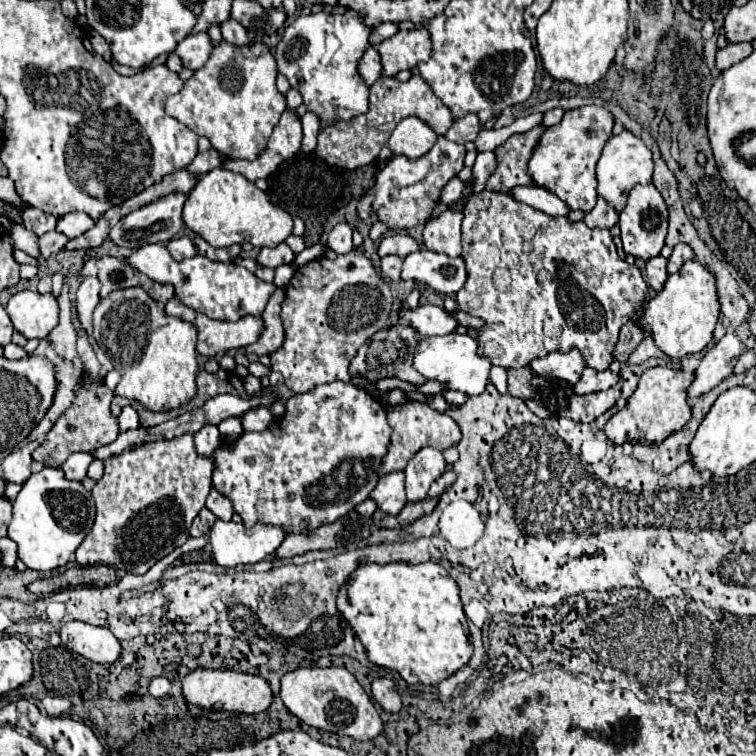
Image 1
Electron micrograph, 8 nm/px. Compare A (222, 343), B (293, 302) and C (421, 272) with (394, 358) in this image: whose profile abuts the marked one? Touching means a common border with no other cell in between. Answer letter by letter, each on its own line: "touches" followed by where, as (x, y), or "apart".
A: apart
B: touches (360, 346)
C: apart

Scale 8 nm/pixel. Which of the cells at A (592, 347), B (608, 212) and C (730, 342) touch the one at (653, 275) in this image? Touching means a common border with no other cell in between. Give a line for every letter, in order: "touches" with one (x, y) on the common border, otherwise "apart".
A: touches (645, 279)
B: apart
C: apart

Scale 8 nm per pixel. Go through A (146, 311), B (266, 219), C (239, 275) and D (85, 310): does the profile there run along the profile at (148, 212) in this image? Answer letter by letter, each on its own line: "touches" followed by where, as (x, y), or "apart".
A: apart
B: touches (182, 210)
C: touches (149, 244)
D: apart

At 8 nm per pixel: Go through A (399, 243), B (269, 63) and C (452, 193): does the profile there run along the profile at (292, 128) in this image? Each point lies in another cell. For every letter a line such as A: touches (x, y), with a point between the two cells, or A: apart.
A: apart
B: touches (265, 145)
C: apart

